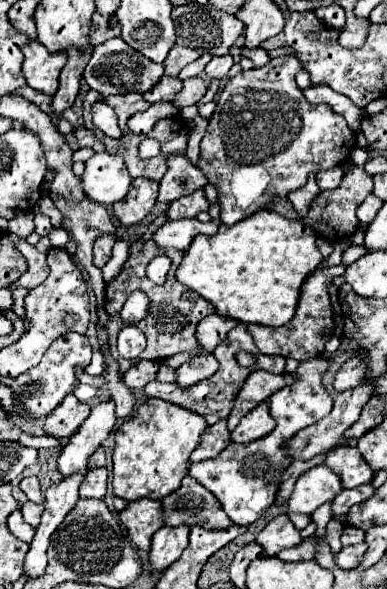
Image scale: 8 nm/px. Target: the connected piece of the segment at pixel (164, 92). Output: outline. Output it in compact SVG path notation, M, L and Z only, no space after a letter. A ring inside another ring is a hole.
M165 76L165 78L161 78L163 82L159 84L159 86L153 86L149 92L145 92L143 94L143 98L149 102L149 104L153 104L153 102L161 102L161 100L165 100L165 102L171 102L173 98L175 98L175 94L181 90L181 80L177 80L177 78L169 78L169 76Z

